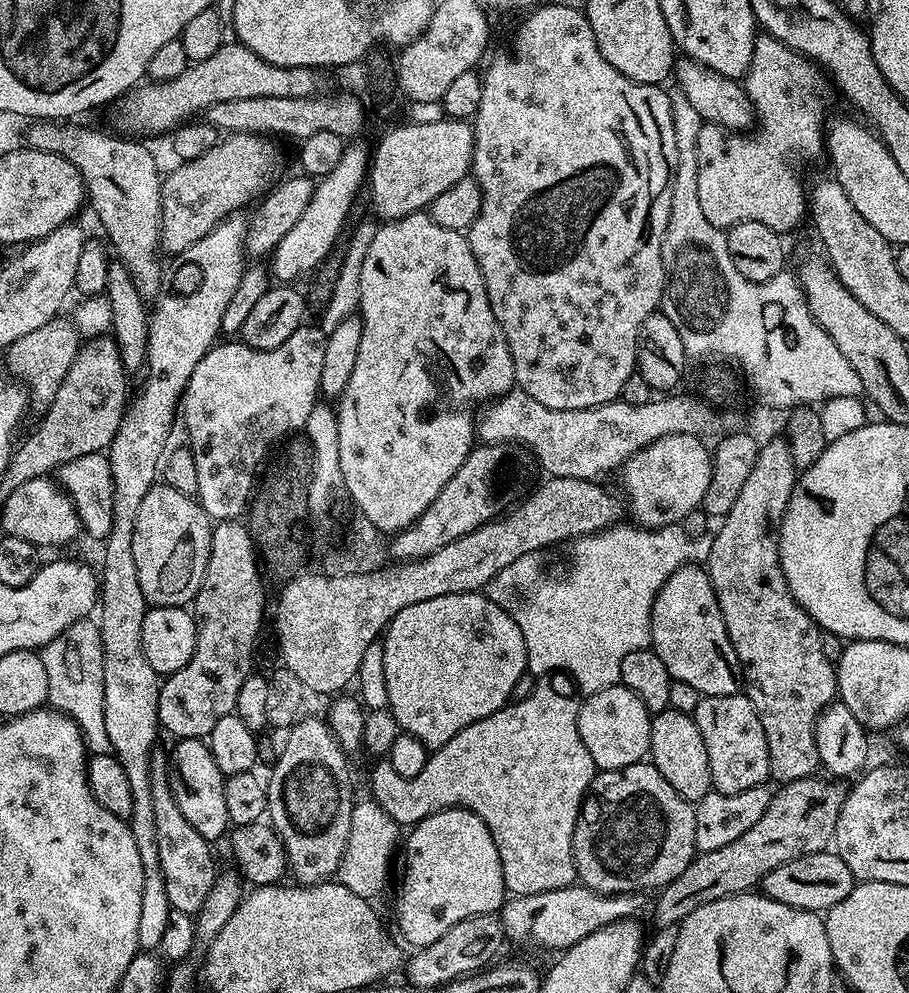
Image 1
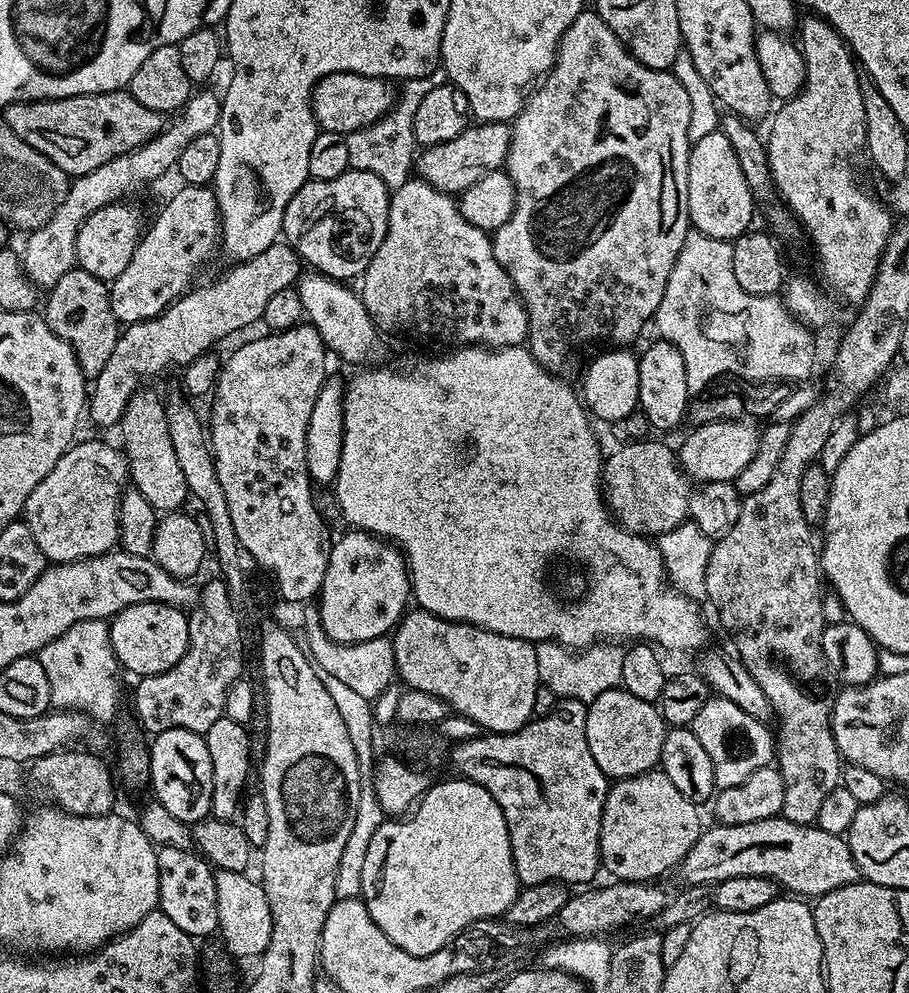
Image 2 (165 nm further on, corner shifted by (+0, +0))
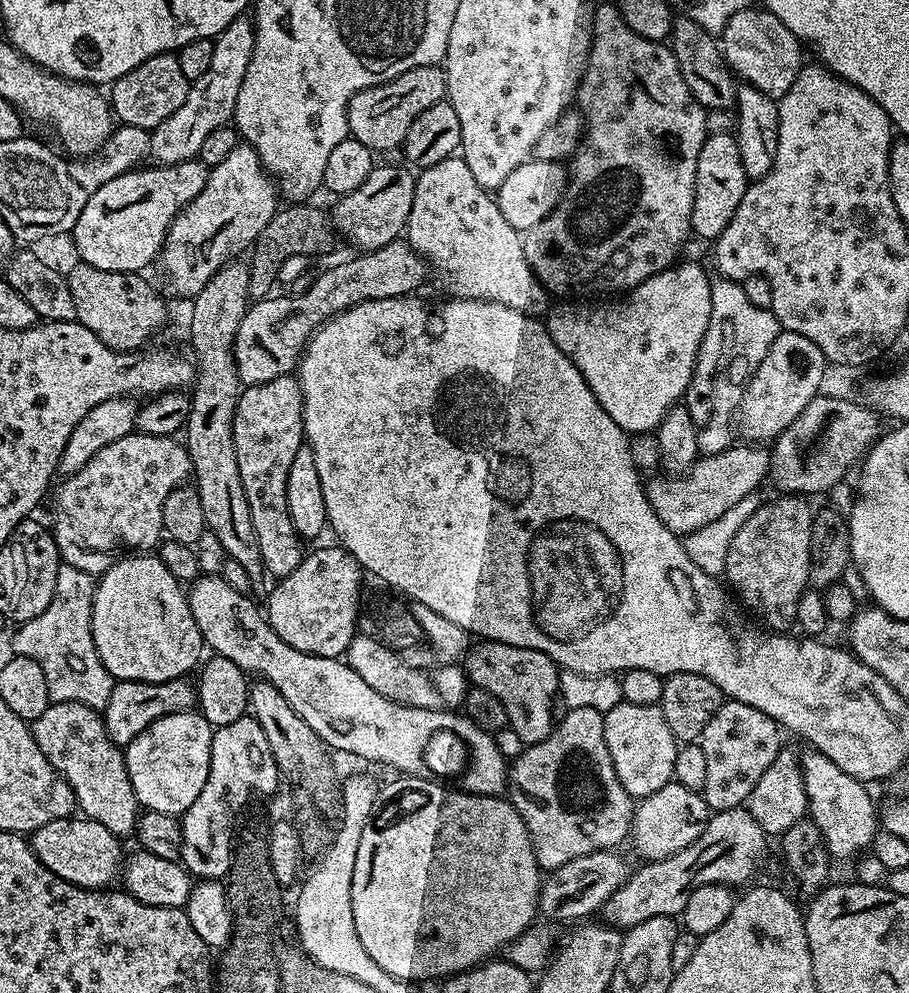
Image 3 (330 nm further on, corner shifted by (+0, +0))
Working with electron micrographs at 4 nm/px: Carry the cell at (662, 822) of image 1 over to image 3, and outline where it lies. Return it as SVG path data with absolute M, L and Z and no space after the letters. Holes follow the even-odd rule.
M675 782L667 784L662 786L662 790L654 790L654 794L643 797L635 805L630 844L644 855L645 861L673 856L699 838L704 827L708 825L709 815L708 803L701 793Z

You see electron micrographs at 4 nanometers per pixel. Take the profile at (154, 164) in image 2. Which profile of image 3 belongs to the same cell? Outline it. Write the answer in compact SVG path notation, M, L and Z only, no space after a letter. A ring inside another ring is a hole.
M247 15L237 16L226 30L212 40L214 58L202 78L191 81L186 94L186 102L166 118L159 126L151 129L150 156L156 164L177 164L183 160L199 157L202 141L218 126L229 123L235 117L238 90L242 87L242 78L246 78L246 66L254 54L256 26Z

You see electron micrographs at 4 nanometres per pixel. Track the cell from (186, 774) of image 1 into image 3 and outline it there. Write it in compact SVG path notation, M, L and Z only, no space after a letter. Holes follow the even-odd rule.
M199 711L175 712L166 714L166 718L158 718L158 722L146 726L142 734L138 734L127 744L123 749L126 770L141 809L179 817L194 803L194 798L202 794L202 786L206 786L206 778L210 774L213 731L212 725L206 722L206 718L201 716Z

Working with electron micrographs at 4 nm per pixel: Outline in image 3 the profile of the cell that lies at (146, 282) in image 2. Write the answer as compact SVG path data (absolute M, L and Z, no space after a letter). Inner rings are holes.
M237 143L224 161L211 168L206 178L206 186L202 186L200 193L178 213L166 234L158 260L159 263L164 263L164 272L168 275L169 282L182 295L195 298L202 286L206 286L206 282L214 278L216 271L233 259L232 252L247 249L258 238L258 234L266 230L266 222L270 222L270 218L274 218L278 211L276 196L278 197L278 185L264 169L256 151L246 143Z

